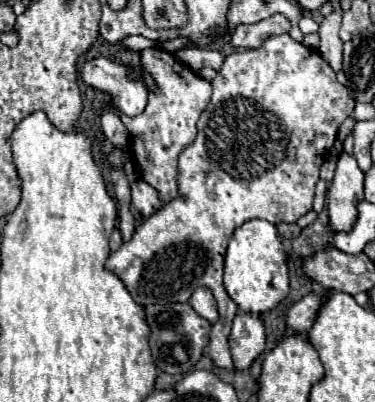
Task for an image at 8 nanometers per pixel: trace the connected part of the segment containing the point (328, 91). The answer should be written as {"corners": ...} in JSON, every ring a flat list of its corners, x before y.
{"corners":[[288,33,266,39,258,49,234,51,228,55,222,69,212,79,212,87,212,99,198,119,196,141,178,157,178,197,136,227,134,237,110,255,106,269,114,271,124,281,132,299,140,305,184,303,198,287,212,289,218,301,220,319,210,333,208,357,218,369,232,371,228,335,238,307,222,283,228,241,234,229,250,219,296,223,312,209,322,155,334,145,338,127,352,115,354,99,348,89,338,83,336,73,320,53,294,41]]}

